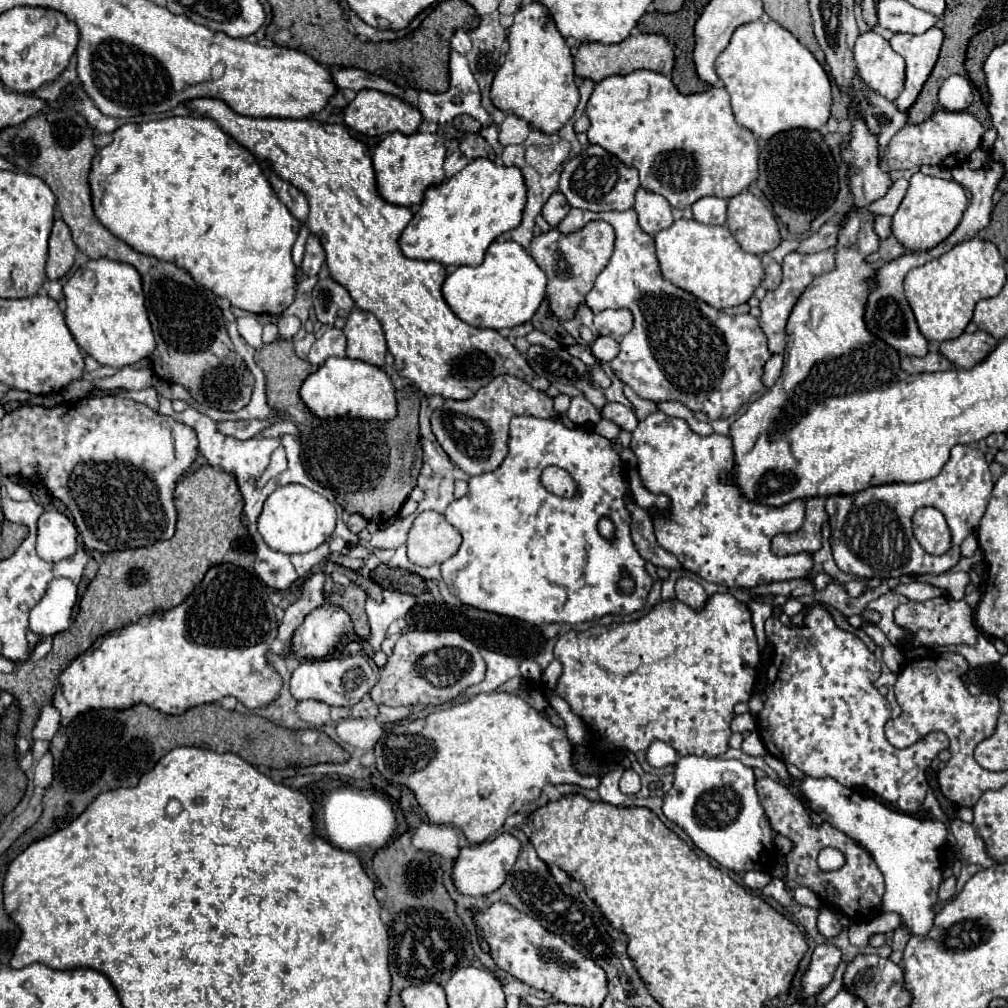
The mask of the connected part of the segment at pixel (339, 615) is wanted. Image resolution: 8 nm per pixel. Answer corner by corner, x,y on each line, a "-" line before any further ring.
316,608
292,636
292,650
300,658
324,658
338,646
340,636
352,632
350,616
338,608

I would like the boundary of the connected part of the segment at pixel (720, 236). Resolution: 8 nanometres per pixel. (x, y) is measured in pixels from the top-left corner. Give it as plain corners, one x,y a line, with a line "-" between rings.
682,218
670,228
660,230
654,242
662,276
714,308
730,308
748,302
764,276
760,258
744,252
726,226
708,226
694,218

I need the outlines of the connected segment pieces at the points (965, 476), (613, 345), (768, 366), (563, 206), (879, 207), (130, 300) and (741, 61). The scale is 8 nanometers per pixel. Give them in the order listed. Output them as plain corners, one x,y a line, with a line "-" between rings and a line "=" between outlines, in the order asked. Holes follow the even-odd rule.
958,444
950,452
950,460
944,464
936,478
904,484
880,484
870,486
856,494
838,494
826,498
826,512
830,516
830,546
834,562
842,572
858,578
900,578
912,574
942,574
948,572
960,560
962,540
978,528
980,518
986,512
992,496
992,476
984,452
-
934,506
942,510
952,532
954,546
944,556
932,556
922,550
912,534
912,514
918,508
=
598,336
592,344
592,354
600,362
610,362
618,354
618,350
620,350
620,344
612,336
=
772,354
770,360
764,364
764,374
762,374
762,382
766,388
770,388
777,381
782,370
782,354
=
554,192
546,200
546,204
542,208
542,216
554,228
554,226
558,226
564,220
564,216
568,214
568,210
570,210
570,206
568,206
568,200
564,198
564,194
562,192
=
898,178
894,180
894,184
888,188
888,192
874,200
872,204
868,204
868,210
874,212
874,214
886,214
888,216
888,234
890,234
890,220
892,220
892,214
896,212
898,204
902,202
904,194
906,194
906,188
908,188
908,180
904,178
=
110,258
88,260
64,284
66,324
78,346
104,366
124,368
154,350
154,334
144,306
142,280
134,266
=
772,20
742,24
732,34
728,48
716,58
714,68
732,98
732,112
736,122
744,128
750,128
756,136
764,140
772,138
772,134
778,134
780,130
792,130
792,128
818,130
830,118
832,88
824,68
816,62
816,58
806,46
802,46
788,30
784,30
780,24

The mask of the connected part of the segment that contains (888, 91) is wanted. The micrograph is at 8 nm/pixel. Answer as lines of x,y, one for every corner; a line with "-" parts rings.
864,32
854,44
860,78
878,94
894,102
904,88
904,58
876,32

